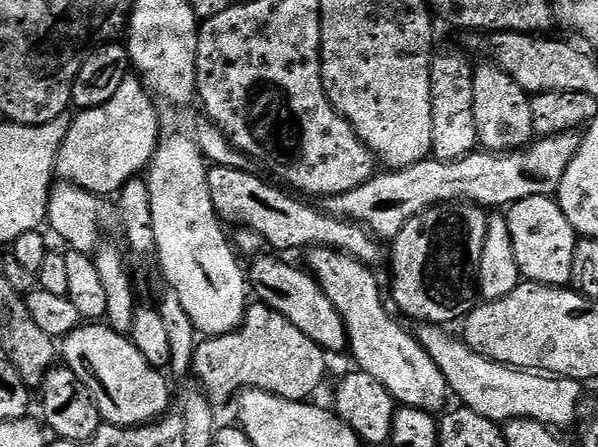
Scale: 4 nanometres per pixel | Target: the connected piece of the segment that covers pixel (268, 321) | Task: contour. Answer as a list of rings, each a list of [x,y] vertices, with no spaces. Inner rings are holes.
[[[255,302],[247,306],[244,321],[232,333],[223,335],[212,335],[203,338],[194,351],[194,366],[192,368],[193,378],[198,378],[197,386],[205,391],[207,399],[215,404],[221,405],[235,398],[239,393],[253,389],[256,391],[267,391],[273,395],[279,395],[285,399],[291,399],[297,403],[309,400],[310,395],[322,383],[326,375],[327,352],[322,350],[312,337],[304,337],[288,317],[276,313],[264,303]]]

